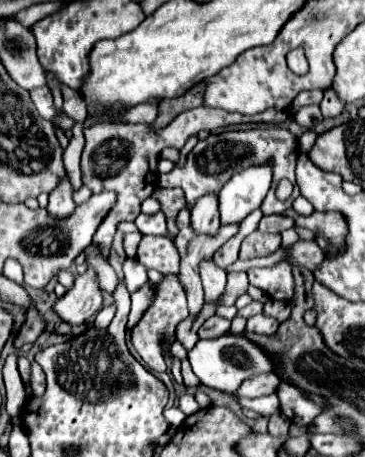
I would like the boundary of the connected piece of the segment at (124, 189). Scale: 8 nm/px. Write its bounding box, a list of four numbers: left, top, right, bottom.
[82,107,286,257]

